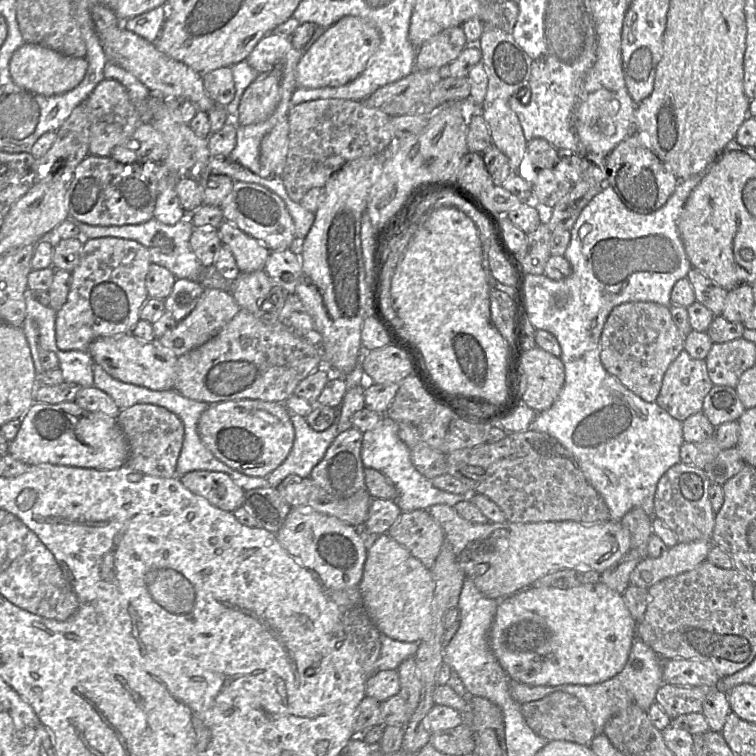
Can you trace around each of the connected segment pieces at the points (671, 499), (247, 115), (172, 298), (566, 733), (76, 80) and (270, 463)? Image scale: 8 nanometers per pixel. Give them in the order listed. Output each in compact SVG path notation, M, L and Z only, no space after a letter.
M682 462L673 465L659 479L654 497L654 517L661 519L676 535L679 542L712 541L716 513L709 498L711 482L703 469Z
M281 66L259 73L243 93L239 115L234 122L246 126L266 121L279 103L281 80Z
M176 278L171 294L164 300L165 310L179 322L194 310L204 291L199 280Z
M554 692L540 700L521 705L521 710L528 726L548 741L568 741L590 746L596 736L594 725L584 705L568 693Z
M24 43L14 52L9 64L11 78L17 86L43 96L60 95L74 89L83 80L87 68L85 57L69 57L29 43Z
M241 399L211 403L201 414L197 431L207 449L230 468L253 477L267 477L290 453L295 430L284 403Z

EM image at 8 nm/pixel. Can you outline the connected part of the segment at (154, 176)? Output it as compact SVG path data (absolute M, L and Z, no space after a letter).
M89 154L75 169L66 192L71 218L92 226L141 224L154 218L158 195L170 173L161 162L122 164L112 157Z

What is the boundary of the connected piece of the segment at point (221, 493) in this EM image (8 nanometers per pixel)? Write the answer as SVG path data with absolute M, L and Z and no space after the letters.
M195 470L179 479L191 492L222 510L233 512L245 502L245 491L225 472Z

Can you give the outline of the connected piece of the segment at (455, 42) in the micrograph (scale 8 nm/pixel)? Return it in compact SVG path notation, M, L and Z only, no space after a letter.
M463 26L449 27L424 42L418 49L415 69L447 67L468 46Z

